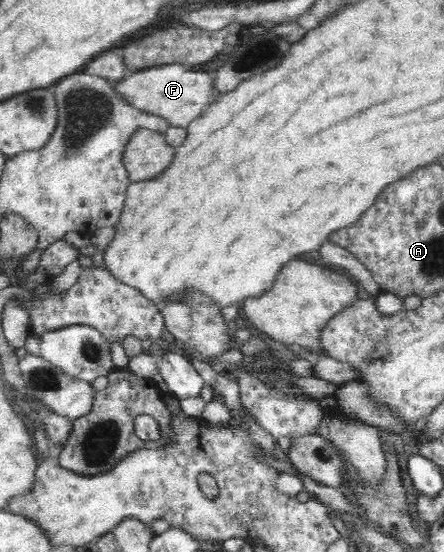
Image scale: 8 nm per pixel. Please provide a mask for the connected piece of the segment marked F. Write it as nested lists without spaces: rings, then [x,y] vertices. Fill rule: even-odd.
[[[167,64],[167,66],[149,67],[139,71],[127,73],[125,78],[113,84],[116,96],[120,96],[125,103],[136,110],[149,115],[164,118],[170,126],[187,128],[197,117],[201,116],[205,108],[213,104],[221,94],[213,86],[214,72],[195,72],[185,70],[181,64]]]

